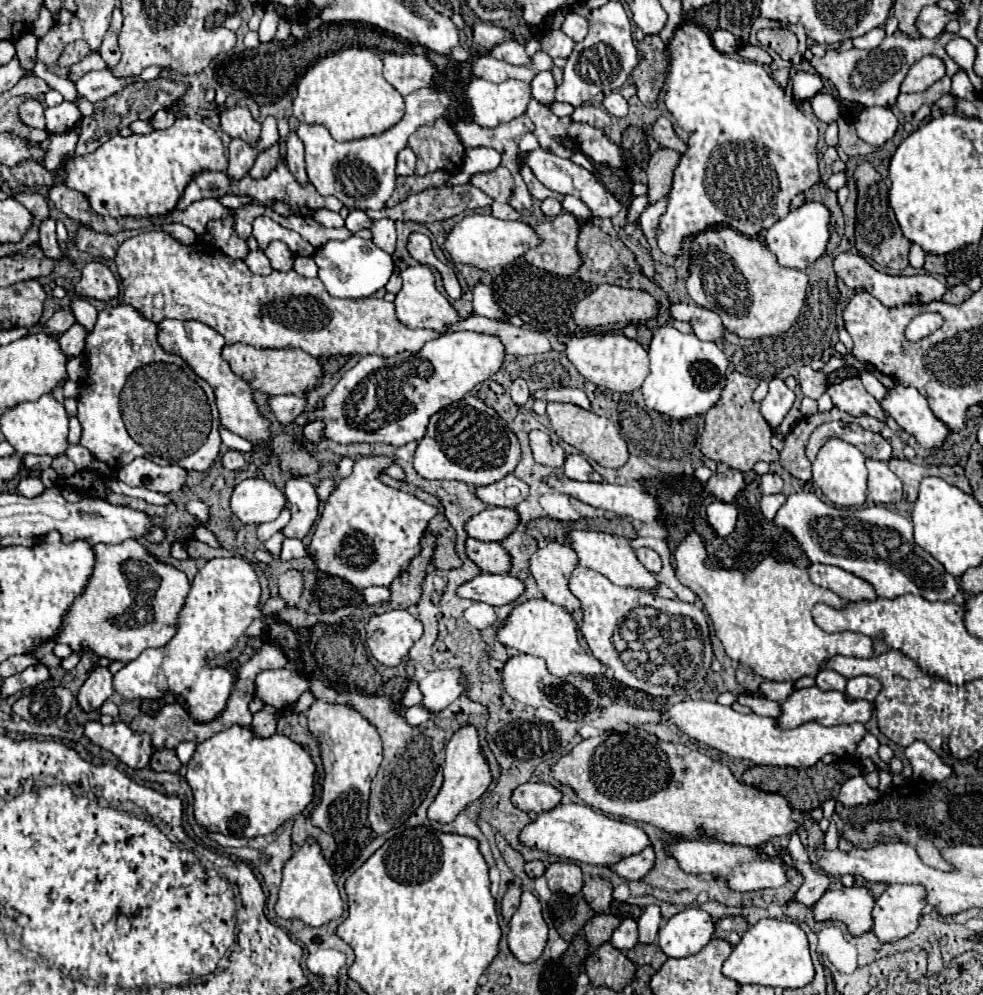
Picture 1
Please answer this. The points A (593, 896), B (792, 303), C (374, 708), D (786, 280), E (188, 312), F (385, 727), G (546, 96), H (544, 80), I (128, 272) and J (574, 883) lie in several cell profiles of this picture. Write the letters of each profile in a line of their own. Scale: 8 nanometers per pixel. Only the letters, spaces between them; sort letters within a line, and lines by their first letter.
A
B D
C F
E I
G H
J

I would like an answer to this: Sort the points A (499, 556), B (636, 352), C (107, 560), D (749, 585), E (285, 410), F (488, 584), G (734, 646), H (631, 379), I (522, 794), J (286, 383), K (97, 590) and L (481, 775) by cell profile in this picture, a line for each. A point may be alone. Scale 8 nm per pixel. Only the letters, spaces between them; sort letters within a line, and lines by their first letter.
A
B H
C K
D G
E
F
I
J
L

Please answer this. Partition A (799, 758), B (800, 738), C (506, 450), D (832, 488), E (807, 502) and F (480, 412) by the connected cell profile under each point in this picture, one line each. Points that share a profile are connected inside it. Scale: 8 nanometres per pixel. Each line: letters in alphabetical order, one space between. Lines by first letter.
A B
C F
D
E

